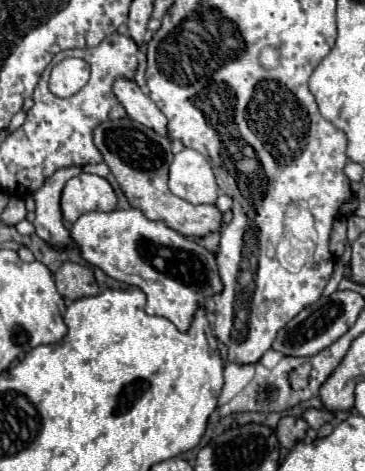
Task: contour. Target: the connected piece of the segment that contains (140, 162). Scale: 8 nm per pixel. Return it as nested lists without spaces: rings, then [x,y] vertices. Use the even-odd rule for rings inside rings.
[[[121,118],[101,122],[93,132],[93,142],[103,154],[103,160],[109,166],[111,174],[117,178],[129,204],[145,212],[149,220],[161,220],[169,228],[185,236],[205,236],[207,232],[213,232],[221,226],[221,212],[215,206],[193,206],[169,192],[167,170],[173,160],[169,138],[153,132],[151,128],[131,118]]]

